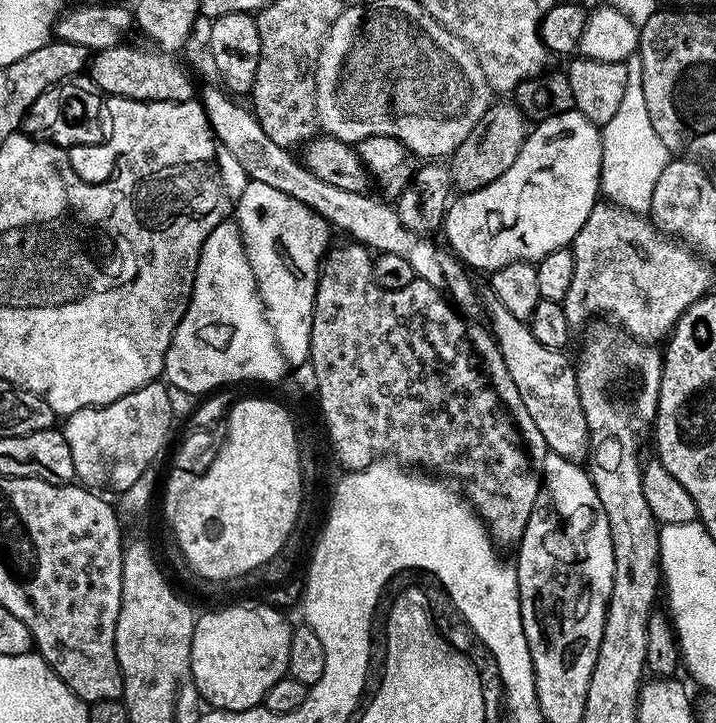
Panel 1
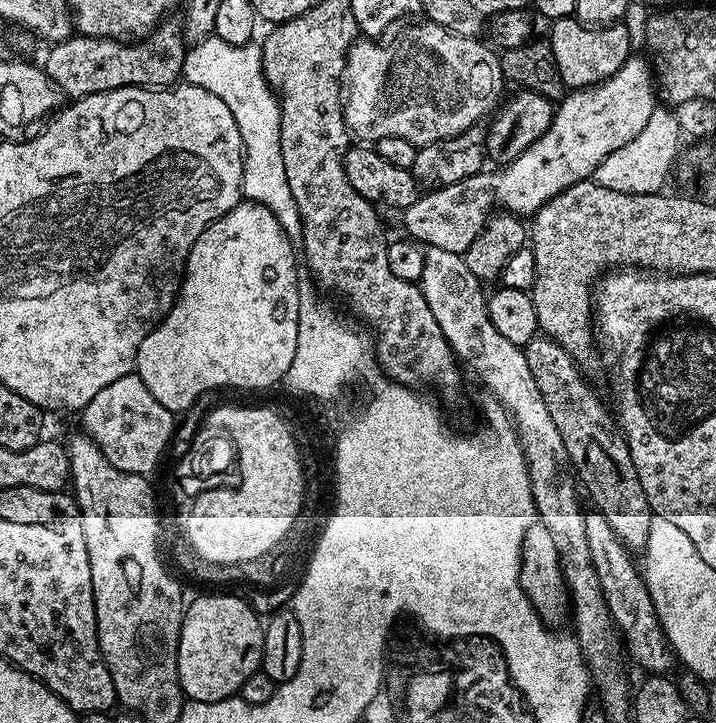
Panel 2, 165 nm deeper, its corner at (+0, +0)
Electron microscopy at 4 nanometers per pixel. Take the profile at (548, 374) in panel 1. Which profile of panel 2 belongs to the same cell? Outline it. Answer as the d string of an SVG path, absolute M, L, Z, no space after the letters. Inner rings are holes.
M588 510L584 512L584 521L586 522L586 542L590 542L590 558L594 566L594 574L598 574L598 586L602 586L602 594L606 598L606 606L612 615L612 623L619 633L623 645L623 651L626 653L627 659L637 664L643 671L648 674L664 674L669 671L672 660L674 664L674 653L669 645L664 627L660 624L658 614L654 610L654 602L650 598L650 590L644 582L643 575L638 571L638 566L632 562L633 556L629 549L614 534L614 530L610 526L610 522L606 522L606 518L601 512Z

